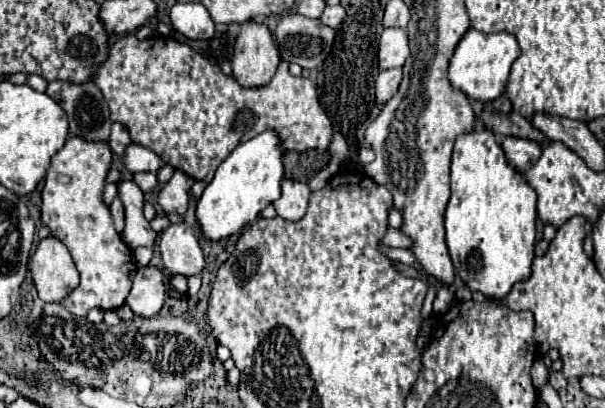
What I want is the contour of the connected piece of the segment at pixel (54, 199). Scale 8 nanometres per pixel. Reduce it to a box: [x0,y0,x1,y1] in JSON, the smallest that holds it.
[42,137,136,317]

